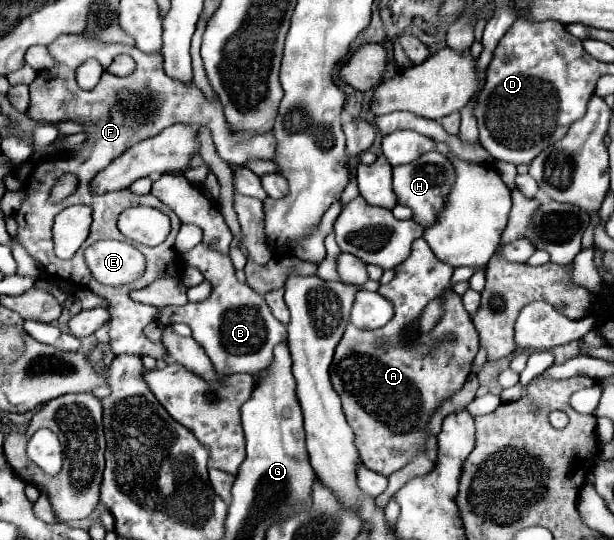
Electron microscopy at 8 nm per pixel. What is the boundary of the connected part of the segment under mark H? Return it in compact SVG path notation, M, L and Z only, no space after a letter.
M429 151L409 165L393 167L393 193L397 197L397 203L411 207L413 221L423 227L431 227L431 223L435 223L437 213L441 211L441 205L443 205L445 195L449 193L449 187L453 185L453 181L455 181L455 171L451 167L449 159L437 151Z

